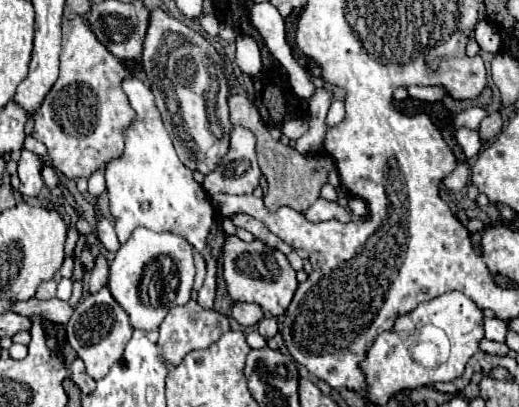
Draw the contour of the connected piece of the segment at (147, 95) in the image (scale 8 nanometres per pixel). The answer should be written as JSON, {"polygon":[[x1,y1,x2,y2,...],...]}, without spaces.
{"polygon":[[125,78,121,88,127,94,131,108,135,110,137,116,135,122,123,132,125,136,123,154,105,164,105,180,111,202,111,214,115,218,117,238,121,244,125,244,137,226,145,226,153,232,173,232,177,236,183,236,191,246,195,246,203,254,207,264,207,276,199,290,197,302,203,308,213,308,217,266,207,248,207,234,215,218,209,196,203,190,203,186,193,180,193,172,187,170,177,158,173,142,155,106,151,88,139,78]]}

